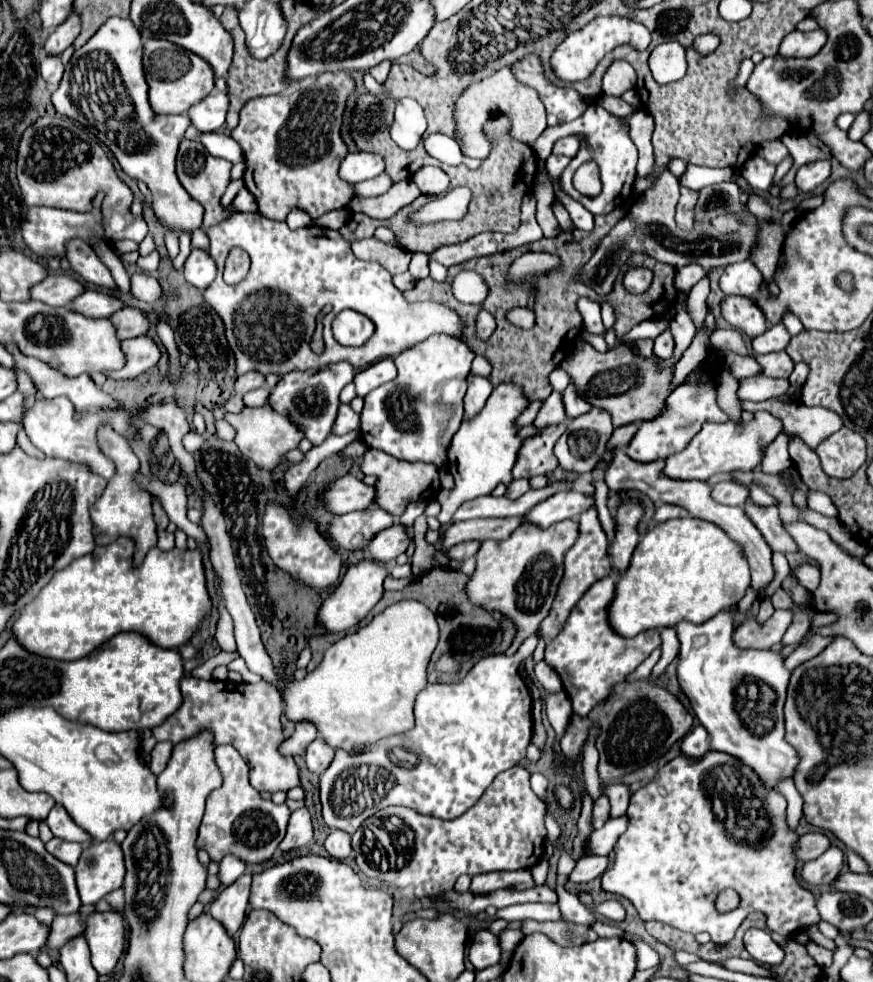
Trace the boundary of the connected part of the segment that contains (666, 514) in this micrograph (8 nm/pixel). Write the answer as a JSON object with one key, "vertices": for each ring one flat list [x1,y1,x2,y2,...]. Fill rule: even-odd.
{"vertices":[[658,505,656,513,654,513,654,521,668,521,668,519,676,519,678,511,686,513,684,509,676,507,676,505]]}

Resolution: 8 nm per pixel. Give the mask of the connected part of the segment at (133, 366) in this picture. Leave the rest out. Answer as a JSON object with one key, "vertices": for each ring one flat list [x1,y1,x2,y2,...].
{"vertices":[[148,335,122,341,122,351,126,353,128,361,126,361,124,369,110,371,108,373,110,379,134,379,134,377,146,373,148,369,152,369,160,359,160,347]]}

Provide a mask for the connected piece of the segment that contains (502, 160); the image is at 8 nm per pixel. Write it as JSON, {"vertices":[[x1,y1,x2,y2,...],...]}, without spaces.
{"vertices":[[496,115,496,117,486,121,484,133,492,141,492,149,490,149,490,155,482,161,482,165,477,169,444,165,444,173,450,177,450,189,458,187,458,185,466,185,466,187,472,189,470,209,468,209,464,219,460,219,460,221,430,223,430,225,420,227,420,229,412,227,408,223,408,213,422,205,420,201,416,201,416,203,400,209,394,217,390,217,386,221,376,221,376,219,370,219,366,215,362,215,362,213,354,213,350,217,350,221,348,221,348,225,344,225,340,229,340,233,348,241,356,241,356,239,372,237,374,229,378,225,386,225,386,227,394,229,396,237,400,237,400,245,404,245,406,251,436,251,442,245,452,245,452,243,468,241,470,237,474,237,478,233,515,232,521,224,522,198,532,191,532,185,534,185,534,177,536,177,536,171,538,171,538,159,534,157,534,151,526,143,522,143,522,141,514,139,512,135,508,135,508,129,510,129,510,119,506,115]]}

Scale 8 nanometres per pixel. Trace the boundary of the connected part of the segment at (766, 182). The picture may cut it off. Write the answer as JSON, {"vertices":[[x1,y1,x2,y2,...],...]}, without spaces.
{"vertices":[[752,155,742,167,740,167,740,175,748,181,750,187,760,189,760,191,768,191,772,185,776,173,776,165,768,165,768,161,764,161,758,155]]}

